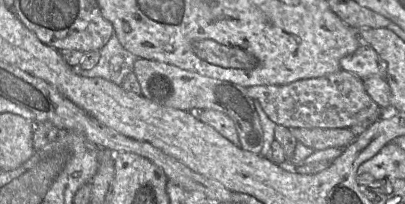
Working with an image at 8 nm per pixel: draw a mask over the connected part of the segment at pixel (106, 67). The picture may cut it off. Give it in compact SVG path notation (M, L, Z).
M115 34L111 36L99 52L100 59L92 69L72 68L81 76L88 78L101 77L121 86L125 76L133 72L134 63L138 57L122 46Z

